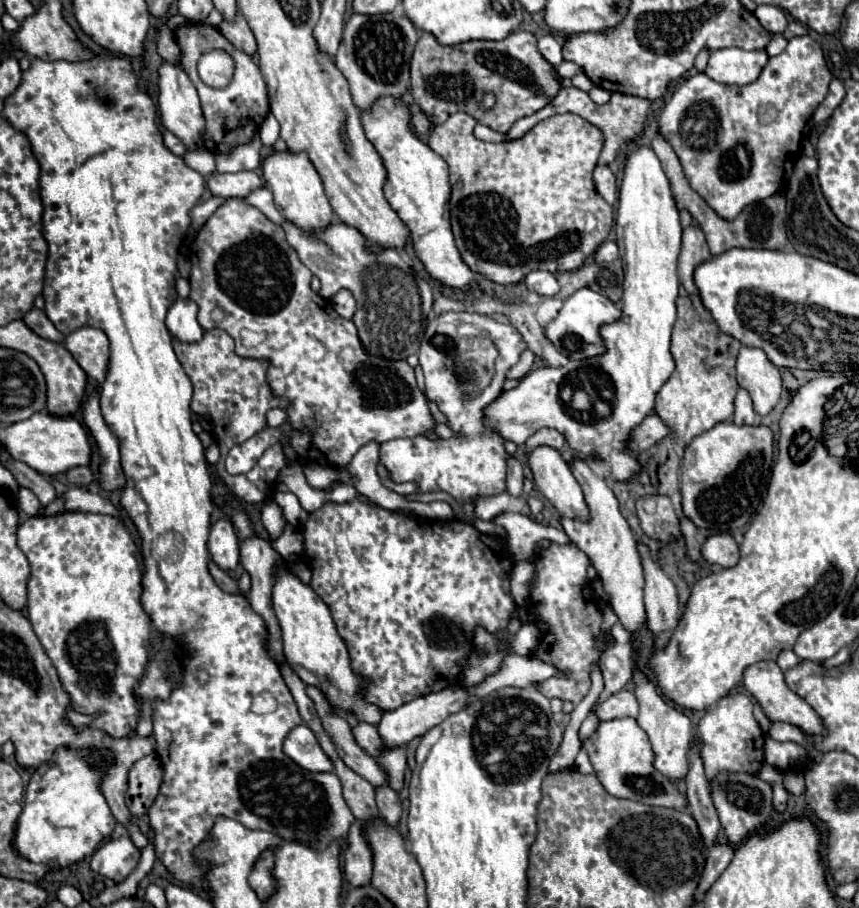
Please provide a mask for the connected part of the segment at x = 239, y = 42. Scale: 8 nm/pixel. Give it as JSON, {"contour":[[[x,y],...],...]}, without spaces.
{"contour":[[[237,13],[233,17],[233,21],[223,21],[219,25],[219,31],[237,47],[243,49],[245,53],[255,55],[257,53],[257,43],[255,43],[255,35],[251,33],[245,17],[241,13]]]}

